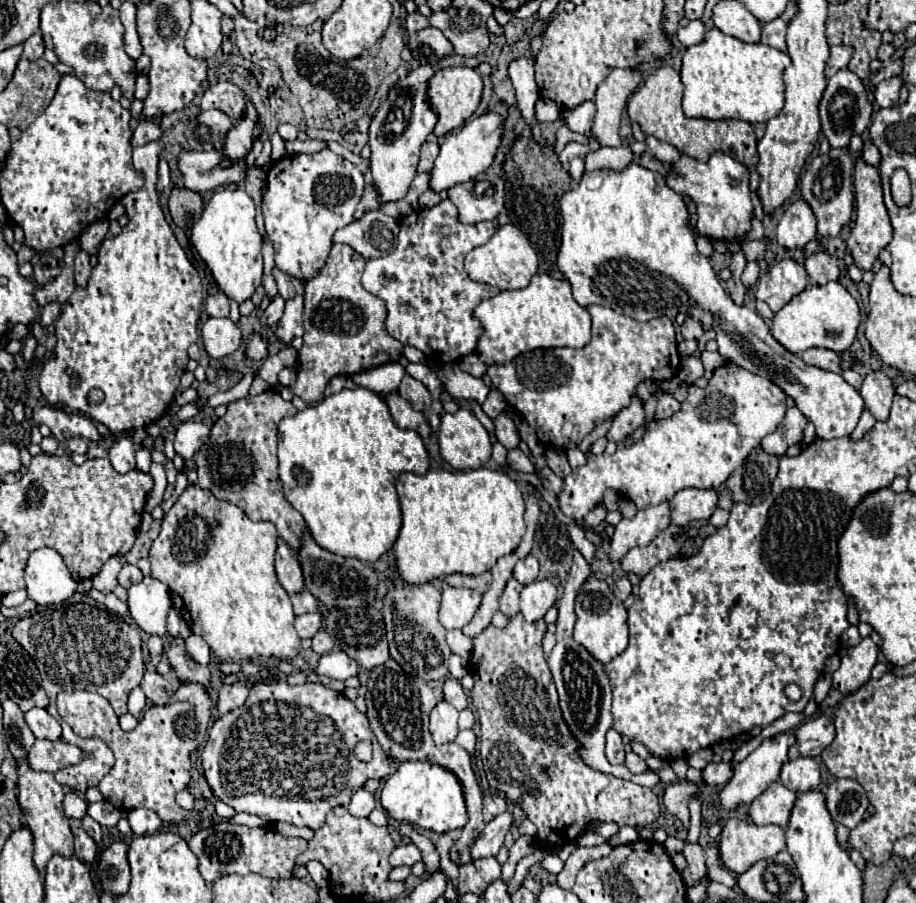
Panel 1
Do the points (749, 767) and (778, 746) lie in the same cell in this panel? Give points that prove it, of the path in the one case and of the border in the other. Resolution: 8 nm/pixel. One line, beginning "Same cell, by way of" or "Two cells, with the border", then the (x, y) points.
Same cell, by way of (763, 755)

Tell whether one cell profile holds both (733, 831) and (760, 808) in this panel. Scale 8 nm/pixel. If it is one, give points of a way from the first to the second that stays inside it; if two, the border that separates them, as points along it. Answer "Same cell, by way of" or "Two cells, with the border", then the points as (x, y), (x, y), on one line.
Two cells, with the border (747, 817), (758, 826), (775, 824), (776, 826), (785, 829)

